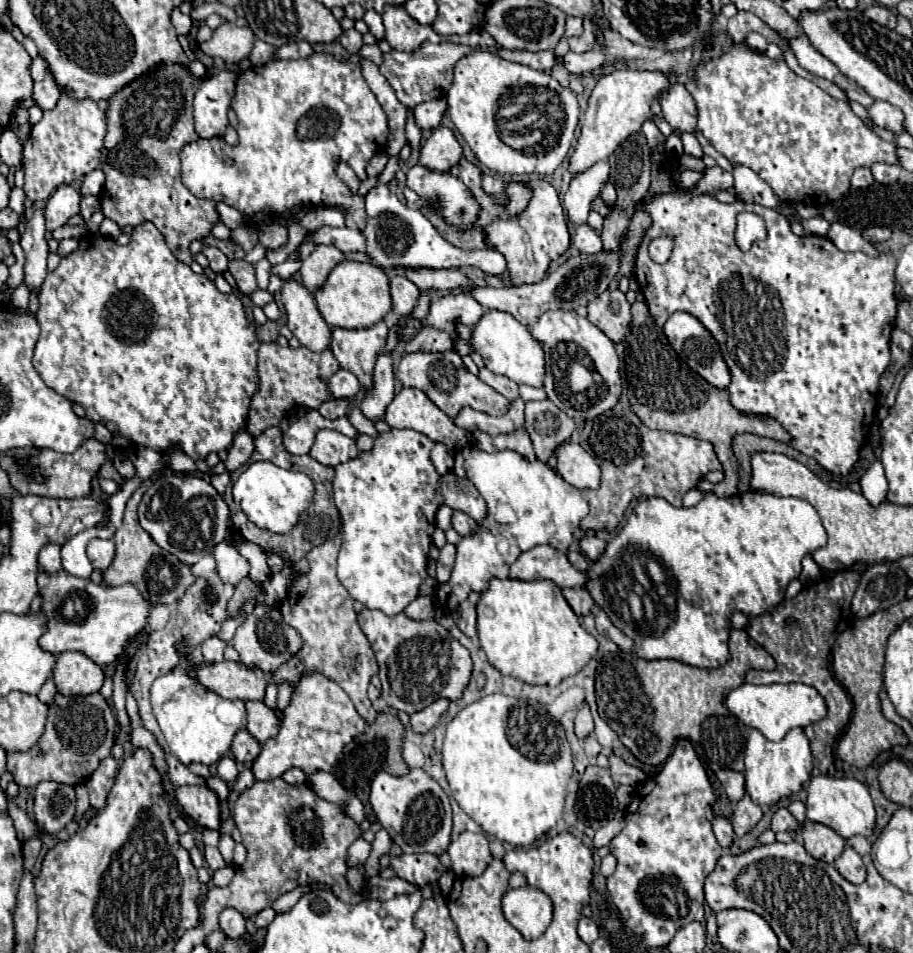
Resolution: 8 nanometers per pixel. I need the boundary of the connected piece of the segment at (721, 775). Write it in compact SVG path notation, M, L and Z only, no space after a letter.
M719 770L717 778L723 784L723 788L725 788L725 792L727 792L727 796L729 796L729 800L733 804L743 798L743 794L745 794L745 776L741 772Z

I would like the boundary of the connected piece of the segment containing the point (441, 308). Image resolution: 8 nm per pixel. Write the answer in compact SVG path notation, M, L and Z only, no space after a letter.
M449 294L439 298L435 304L431 304L427 312L427 324L433 328L443 328L451 336L455 336L455 320L461 320L467 326L477 324L477 320L483 316L485 308L473 300L469 294Z

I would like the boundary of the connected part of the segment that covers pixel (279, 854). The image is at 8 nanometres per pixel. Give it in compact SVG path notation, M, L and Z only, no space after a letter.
M283 778L267 780L267 782L255 782L249 790L241 792L237 802L235 802L235 812L233 812L235 824L241 830L243 844L247 848L247 860L245 864L239 866L233 882L225 888L211 888L203 906L203 922L201 928L205 934L211 934L217 928L217 916L223 908L233 906L239 910L243 916L253 916L265 908L269 908L279 894L291 892L297 886L305 886L311 880L317 884L327 884L333 894L349 904L357 904L363 900L361 892L353 892L347 882L347 848L361 836L359 824L355 824L337 804L331 804L323 798L319 798L307 784L301 786L291 786Z

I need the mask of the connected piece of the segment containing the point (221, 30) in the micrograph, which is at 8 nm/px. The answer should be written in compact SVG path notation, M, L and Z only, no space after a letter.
M223 22L209 42L199 44L207 56L219 56L225 62L239 62L249 56L255 36L249 28L239 28L231 22Z

